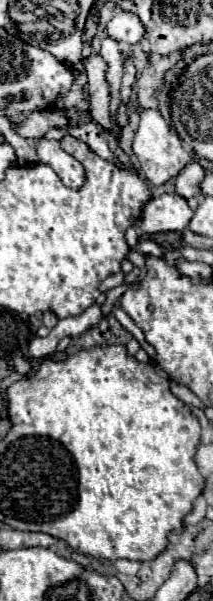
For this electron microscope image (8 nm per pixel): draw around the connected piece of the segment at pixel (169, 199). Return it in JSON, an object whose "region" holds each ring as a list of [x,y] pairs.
{"region":[[[161,194],[151,198],[143,214],[139,218],[139,228],[145,234],[157,234],[157,232],[169,232],[169,230],[185,230],[189,220],[193,216],[193,210],[187,206],[187,200],[179,194]]]}

